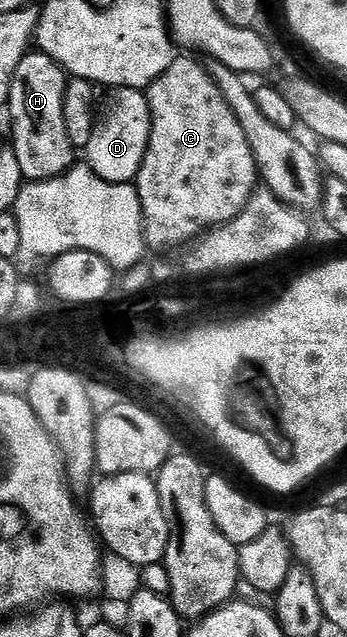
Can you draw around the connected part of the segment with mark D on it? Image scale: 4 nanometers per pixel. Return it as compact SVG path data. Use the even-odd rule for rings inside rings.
M111 88L107 93L110 94L103 101L101 98L94 119L92 139L88 139L84 150L84 161L92 172L100 175L100 179L108 183L129 185L137 178L148 151L152 131L150 104L146 93L140 89Z

